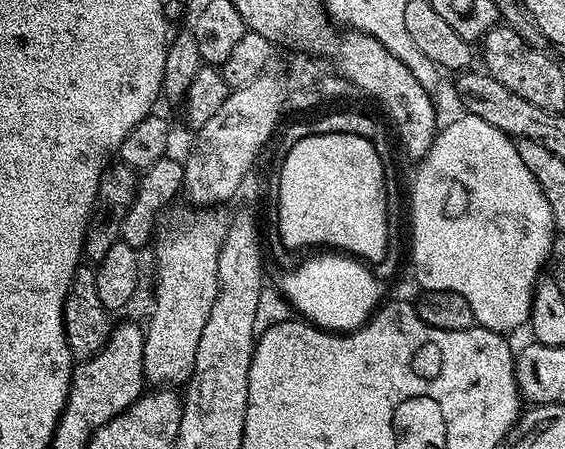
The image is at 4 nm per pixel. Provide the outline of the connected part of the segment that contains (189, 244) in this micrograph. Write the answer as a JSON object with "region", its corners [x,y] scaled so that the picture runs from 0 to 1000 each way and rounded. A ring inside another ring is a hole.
{"region":[[[366,463],[331,510],[278,539],[280,628],[273,635],[273,690],[265,697],[265,717],[255,724],[255,826],[258,849],[274,849],[274,860],[315,862],[342,835],[354,746],[386,659],[386,570],[404,508],[396,468]]]}

